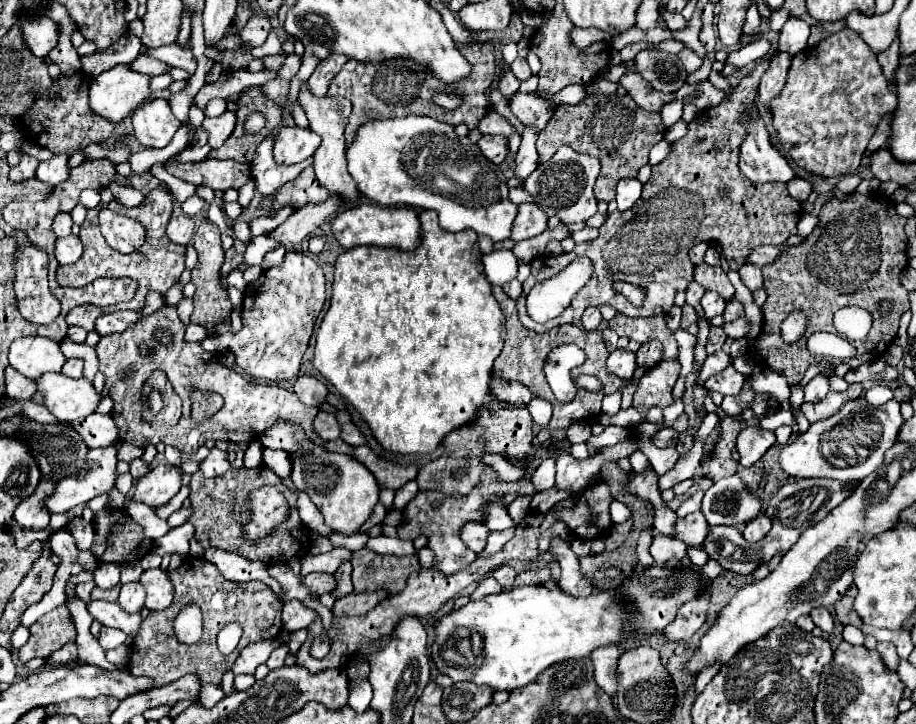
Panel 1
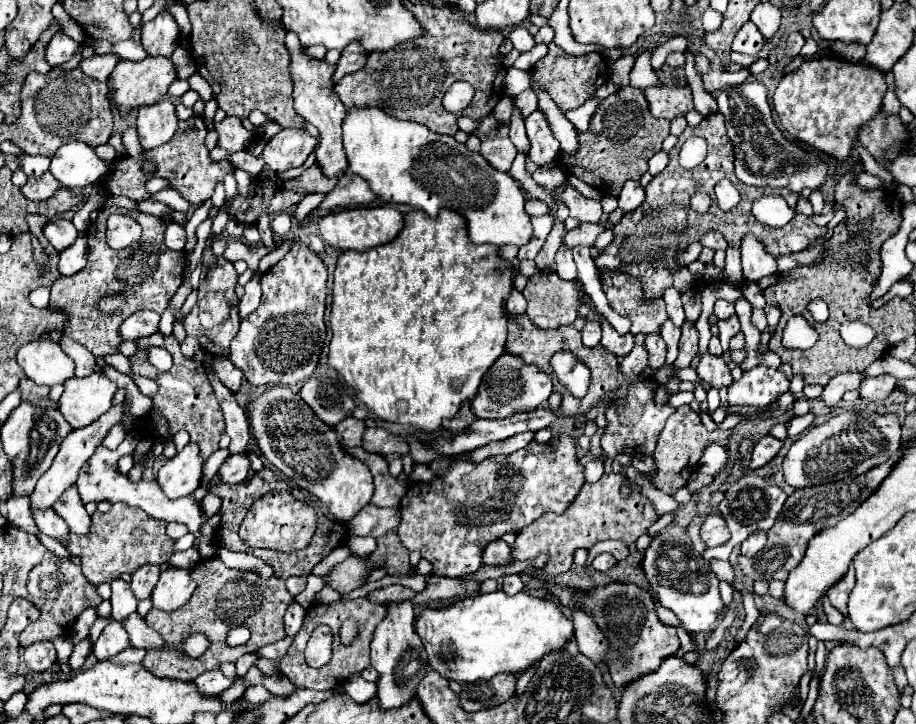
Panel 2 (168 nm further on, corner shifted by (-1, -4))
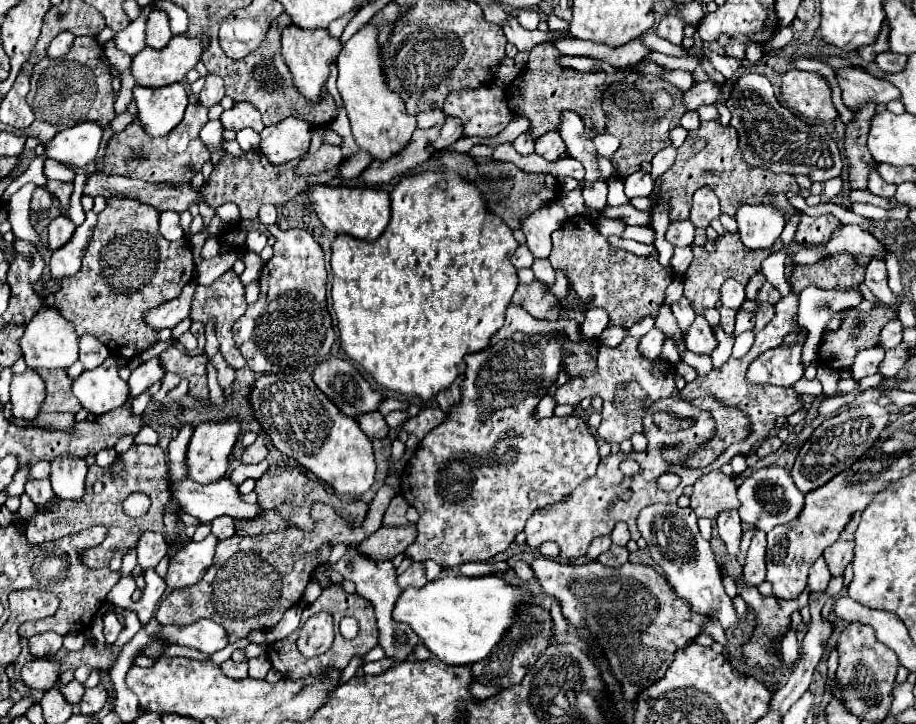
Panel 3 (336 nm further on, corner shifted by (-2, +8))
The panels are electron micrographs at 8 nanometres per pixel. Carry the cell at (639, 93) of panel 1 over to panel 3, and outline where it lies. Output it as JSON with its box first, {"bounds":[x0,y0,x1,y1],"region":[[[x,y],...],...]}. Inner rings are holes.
{"bounds":[683,82,719,110],"region":[[[695,82],[693,88],[683,92],[683,106],[687,110],[697,110],[703,104],[715,104],[717,94],[719,88],[713,82]]]}

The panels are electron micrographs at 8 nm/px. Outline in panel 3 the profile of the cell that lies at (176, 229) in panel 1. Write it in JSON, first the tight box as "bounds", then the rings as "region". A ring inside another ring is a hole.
{"bounds":[159,212,185,242],"region":[[[163,212],[161,220],[159,220],[159,226],[161,226],[161,234],[171,242],[181,240],[185,236],[185,232],[179,224],[179,214],[175,214],[175,212]]]}

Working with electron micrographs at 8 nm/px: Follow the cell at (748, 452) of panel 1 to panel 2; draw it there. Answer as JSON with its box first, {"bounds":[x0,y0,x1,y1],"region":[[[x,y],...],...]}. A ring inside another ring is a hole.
{"bounds":[750,436,782,470],"region":[[[764,436],[764,438],[760,438],[760,442],[758,442],[758,444],[754,446],[754,450],[752,450],[750,470],[768,464],[768,462],[778,454],[780,448],[782,448],[782,442],[776,440],[774,436]]]}

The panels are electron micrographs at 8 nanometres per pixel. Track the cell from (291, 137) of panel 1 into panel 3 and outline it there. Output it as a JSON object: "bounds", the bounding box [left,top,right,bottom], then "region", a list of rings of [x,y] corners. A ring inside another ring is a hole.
{"bounds":[261,118,311,164],"region":[[[287,118],[261,132],[261,154],[265,154],[271,164],[283,164],[303,156],[309,150],[309,140],[311,126],[305,120]]]}

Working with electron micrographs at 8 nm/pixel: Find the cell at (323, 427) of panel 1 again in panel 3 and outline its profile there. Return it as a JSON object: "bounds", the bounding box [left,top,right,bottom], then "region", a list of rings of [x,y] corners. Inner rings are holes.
{"bounds":[355,412,389,440],"region":[[[367,412],[367,414],[361,414],[361,416],[355,416],[357,424],[361,426],[361,430],[367,434],[369,440],[375,440],[375,438],[387,438],[389,434],[389,426],[383,418],[381,412]]]}

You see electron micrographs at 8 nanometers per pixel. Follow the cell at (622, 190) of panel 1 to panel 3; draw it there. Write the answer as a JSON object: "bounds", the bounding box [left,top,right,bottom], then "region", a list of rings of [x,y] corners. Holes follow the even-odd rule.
{"bounds":[623,170,655,198],"region":[[[643,170],[627,176],[623,182],[625,182],[625,194],[627,194],[627,198],[649,196],[651,190],[653,190],[653,184],[655,184],[653,178],[647,172],[643,172]]]}

